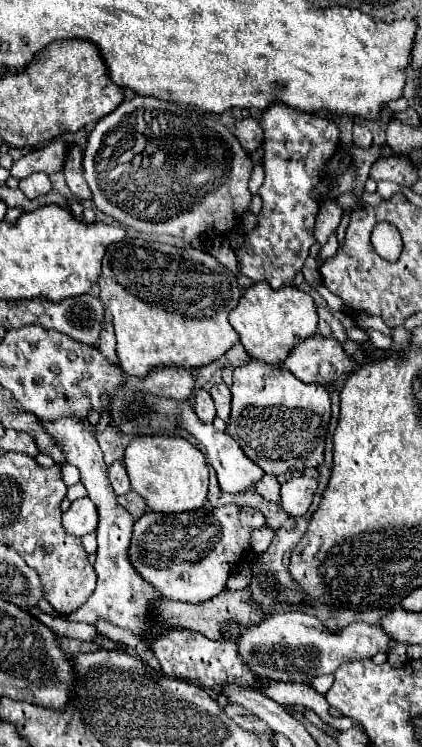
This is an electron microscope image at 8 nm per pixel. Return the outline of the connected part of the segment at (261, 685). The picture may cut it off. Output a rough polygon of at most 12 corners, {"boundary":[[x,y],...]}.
{"boundary":[[259,678],[253,688],[279,704],[305,706],[337,730],[353,720],[333,716],[311,686]]}

